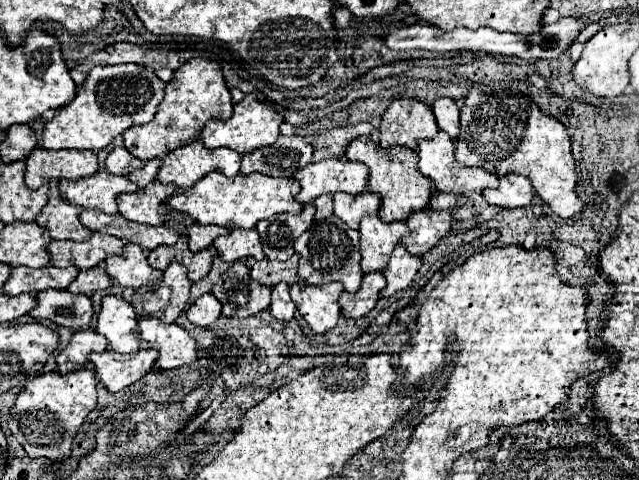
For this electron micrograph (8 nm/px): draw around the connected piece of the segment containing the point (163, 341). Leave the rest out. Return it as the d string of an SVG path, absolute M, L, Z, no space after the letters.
M145 317L139 321L141 349L157 349L157 369L175 369L197 361L197 343L181 325L161 323L157 317Z

